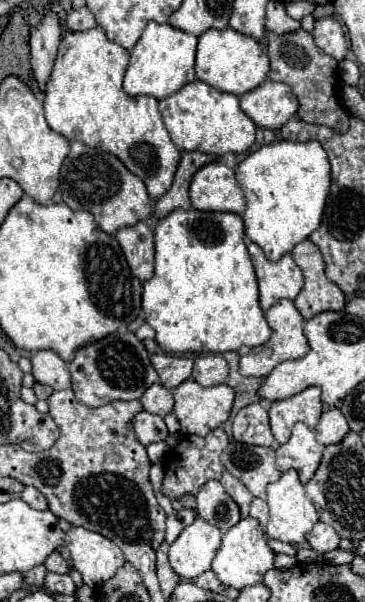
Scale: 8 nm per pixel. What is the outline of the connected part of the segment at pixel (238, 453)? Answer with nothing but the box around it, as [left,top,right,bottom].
[222,440,282,498]

